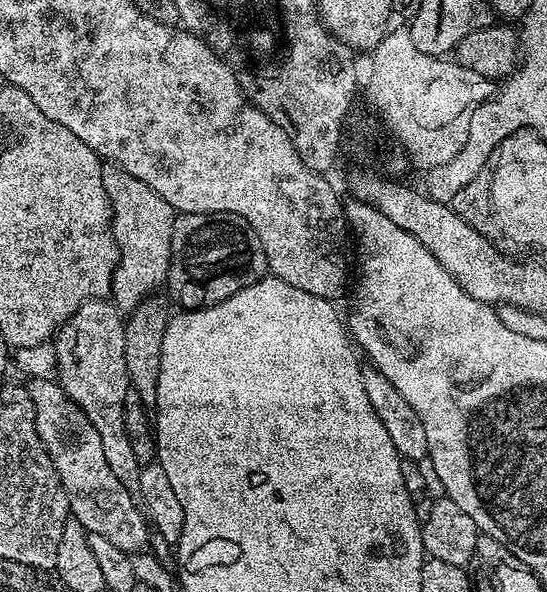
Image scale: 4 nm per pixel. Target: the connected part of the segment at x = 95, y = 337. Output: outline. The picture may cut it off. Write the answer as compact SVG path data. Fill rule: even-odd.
M107 299L102 300L87 300L80 309L73 314L60 331L54 337L56 346L56 375L58 383L64 389L64 393L69 396L72 401L86 414L86 418L90 418L90 422L94 426L94 430L98 430L98 438L102 438L102 454L106 454L106 462L110 462L110 471L114 473L118 482L122 482L122 486L126 486L126 490L133 498L140 495L140 469L142 465L138 462L138 458L134 458L134 446L130 446L130 438L126 430L126 418L124 417L124 399L126 394L130 391L130 383L126 368L126 338L124 337L125 317L122 315L119 308L115 304L109 302Z

